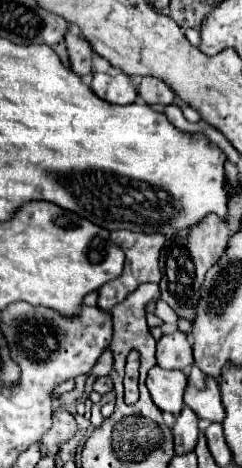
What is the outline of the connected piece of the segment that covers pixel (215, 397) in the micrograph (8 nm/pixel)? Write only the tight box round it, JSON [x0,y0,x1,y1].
[184,366,224,422]

